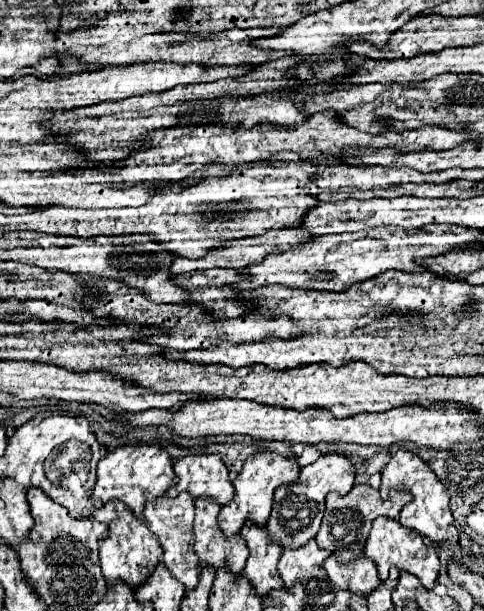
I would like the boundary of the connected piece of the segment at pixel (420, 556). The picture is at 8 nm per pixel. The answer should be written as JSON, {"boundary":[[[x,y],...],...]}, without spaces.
{"boundary":[[[378,517],[374,521],[374,525],[370,529],[370,535],[368,535],[368,541],[366,541],[364,555],[374,559],[376,567],[378,567],[378,573],[380,573],[380,579],[388,579],[388,569],[392,565],[396,565],[398,569],[404,569],[404,571],[416,575],[426,589],[434,589],[434,583],[438,579],[438,571],[440,571],[436,545],[428,537],[420,535],[418,531],[400,525],[400,521],[396,521],[396,519]]]}

